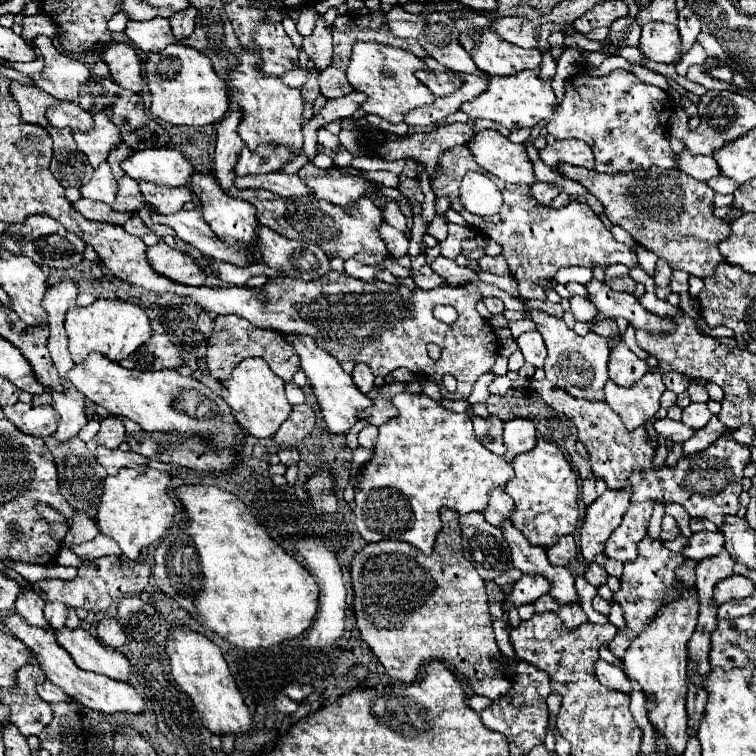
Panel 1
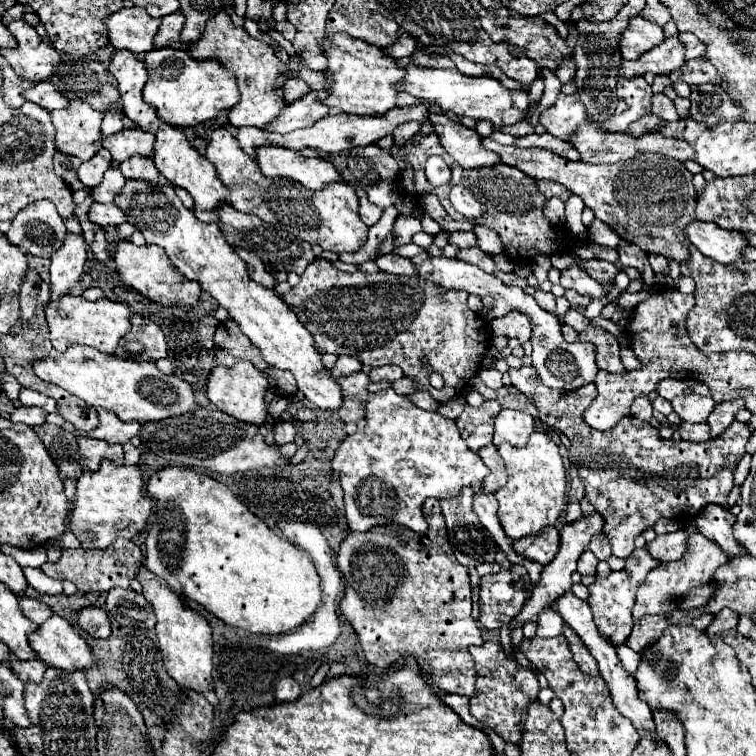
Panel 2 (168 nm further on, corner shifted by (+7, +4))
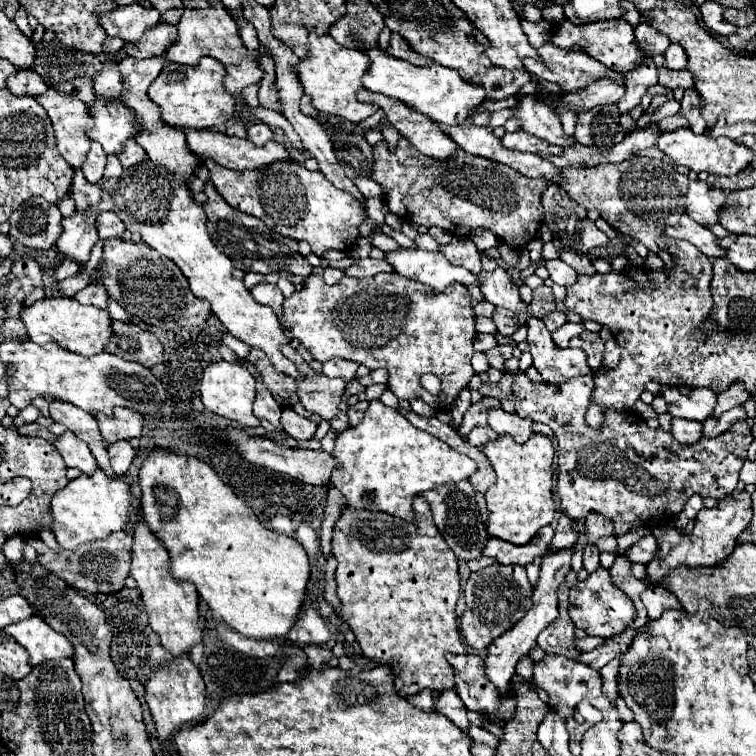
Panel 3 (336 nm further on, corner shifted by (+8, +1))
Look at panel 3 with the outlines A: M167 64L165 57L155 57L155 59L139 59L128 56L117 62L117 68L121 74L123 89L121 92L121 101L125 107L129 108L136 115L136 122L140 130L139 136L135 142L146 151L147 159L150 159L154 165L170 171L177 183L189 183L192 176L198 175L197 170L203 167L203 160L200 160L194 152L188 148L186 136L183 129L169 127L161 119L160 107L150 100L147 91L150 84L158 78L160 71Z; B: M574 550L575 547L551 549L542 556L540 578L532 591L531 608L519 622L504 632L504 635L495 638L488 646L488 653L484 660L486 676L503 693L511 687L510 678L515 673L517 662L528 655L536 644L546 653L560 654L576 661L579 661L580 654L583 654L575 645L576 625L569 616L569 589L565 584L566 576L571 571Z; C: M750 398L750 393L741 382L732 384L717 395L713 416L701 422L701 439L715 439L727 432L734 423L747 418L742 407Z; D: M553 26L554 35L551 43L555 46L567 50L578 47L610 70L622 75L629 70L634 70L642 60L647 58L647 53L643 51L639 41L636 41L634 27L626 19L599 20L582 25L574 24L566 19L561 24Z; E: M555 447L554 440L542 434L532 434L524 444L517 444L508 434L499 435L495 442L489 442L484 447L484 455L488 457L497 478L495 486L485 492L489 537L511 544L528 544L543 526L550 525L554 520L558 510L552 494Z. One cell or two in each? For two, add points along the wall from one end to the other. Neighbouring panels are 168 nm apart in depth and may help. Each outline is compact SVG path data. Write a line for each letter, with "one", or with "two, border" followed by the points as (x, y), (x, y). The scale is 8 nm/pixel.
A: one
B: two, border (564, 583), (557, 591), (557, 616), (537, 636), (537, 643)
C: two, border (741, 407), (735, 406), (718, 416), (713, 416)
D: one
E: one

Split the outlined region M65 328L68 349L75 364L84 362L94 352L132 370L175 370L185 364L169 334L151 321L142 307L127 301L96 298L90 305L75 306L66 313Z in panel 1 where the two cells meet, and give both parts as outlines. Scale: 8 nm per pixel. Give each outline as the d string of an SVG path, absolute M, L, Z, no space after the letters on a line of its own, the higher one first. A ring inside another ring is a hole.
M96 298L90 305L75 306L66 313L65 328L68 349L75 364L84 362L92 353L101 353L116 363L127 359L152 337L152 324L139 305L127 301Z
M152 322L152 337L141 345L136 352L127 359L119 362L125 369L156 371L161 369L178 369L185 362L180 355L178 346L171 340L169 334L158 325Z

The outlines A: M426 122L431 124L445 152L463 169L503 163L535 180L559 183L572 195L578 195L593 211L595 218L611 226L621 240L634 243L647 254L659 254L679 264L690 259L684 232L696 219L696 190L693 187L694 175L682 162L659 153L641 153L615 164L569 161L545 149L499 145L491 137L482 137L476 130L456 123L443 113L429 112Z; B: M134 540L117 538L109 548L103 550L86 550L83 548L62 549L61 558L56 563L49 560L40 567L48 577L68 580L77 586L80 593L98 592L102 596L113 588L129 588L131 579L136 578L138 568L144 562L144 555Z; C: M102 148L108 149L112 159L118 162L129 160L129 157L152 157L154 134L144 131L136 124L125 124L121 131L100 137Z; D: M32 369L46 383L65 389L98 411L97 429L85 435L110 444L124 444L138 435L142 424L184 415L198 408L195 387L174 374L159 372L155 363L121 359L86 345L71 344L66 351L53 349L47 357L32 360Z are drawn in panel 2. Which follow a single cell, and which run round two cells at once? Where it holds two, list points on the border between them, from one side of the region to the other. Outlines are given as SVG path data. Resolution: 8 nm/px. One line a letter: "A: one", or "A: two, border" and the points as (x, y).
A: two, border (482, 137), (480, 142), (486, 148), (492, 150), (498, 156), (500, 162)
B: one
C: one
D: two, border (96, 408), (102, 407), (112, 411), (123, 421), (138, 420), (142, 423)

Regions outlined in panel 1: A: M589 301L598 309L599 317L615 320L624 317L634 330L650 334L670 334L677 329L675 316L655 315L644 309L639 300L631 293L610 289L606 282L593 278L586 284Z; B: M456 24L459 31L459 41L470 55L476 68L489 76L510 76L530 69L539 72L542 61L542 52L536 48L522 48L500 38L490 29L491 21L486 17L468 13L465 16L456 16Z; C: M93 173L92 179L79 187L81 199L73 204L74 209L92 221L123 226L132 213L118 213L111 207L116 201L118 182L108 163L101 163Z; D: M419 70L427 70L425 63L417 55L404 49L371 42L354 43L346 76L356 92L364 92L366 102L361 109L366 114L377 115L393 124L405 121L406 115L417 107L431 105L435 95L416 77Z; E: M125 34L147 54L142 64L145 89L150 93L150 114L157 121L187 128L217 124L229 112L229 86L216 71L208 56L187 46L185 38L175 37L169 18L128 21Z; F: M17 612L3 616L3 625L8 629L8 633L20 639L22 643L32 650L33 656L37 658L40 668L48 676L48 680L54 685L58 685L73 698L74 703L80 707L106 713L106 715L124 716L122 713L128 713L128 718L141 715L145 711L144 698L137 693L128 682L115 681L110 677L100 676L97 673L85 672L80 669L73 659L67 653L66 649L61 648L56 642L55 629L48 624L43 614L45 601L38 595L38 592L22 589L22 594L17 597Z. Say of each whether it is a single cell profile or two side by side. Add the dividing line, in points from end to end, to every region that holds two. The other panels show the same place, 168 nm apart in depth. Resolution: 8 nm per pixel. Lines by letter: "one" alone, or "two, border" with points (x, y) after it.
A: one
B: one
C: two, border (81, 198), (90, 198), (110, 206)
D: one
E: two, border (186, 44), (173, 42), (162, 50), (157, 52), (148, 51), (146, 53)
F: two, border (17, 611), (17, 614), (31, 626), (46, 628), (54, 632)

